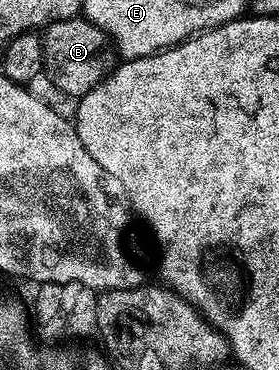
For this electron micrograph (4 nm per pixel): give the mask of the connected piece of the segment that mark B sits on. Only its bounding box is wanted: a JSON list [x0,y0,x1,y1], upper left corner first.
[42,17,114,101]

